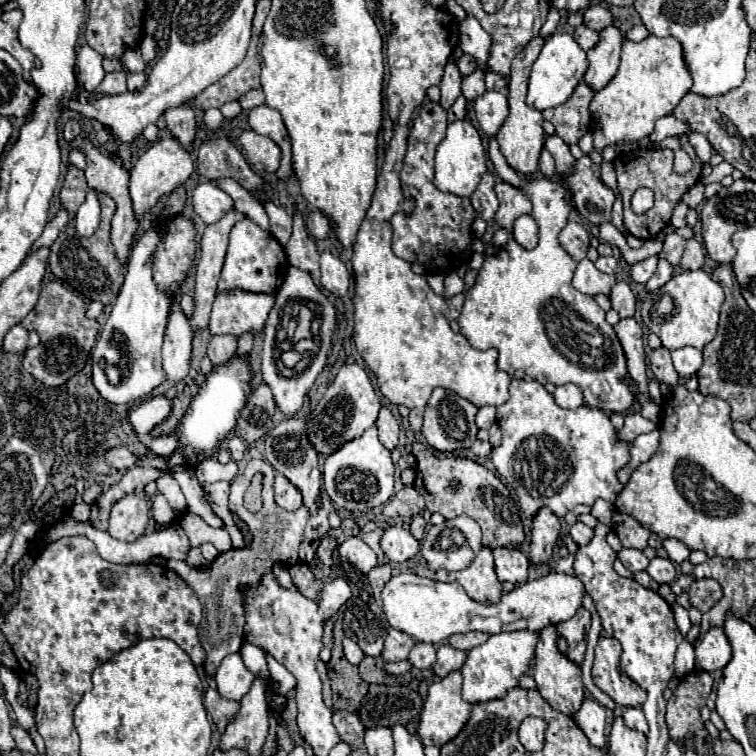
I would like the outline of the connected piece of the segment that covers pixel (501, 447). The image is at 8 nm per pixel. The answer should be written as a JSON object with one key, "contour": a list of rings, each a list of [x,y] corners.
{"contour":[[[512,380],[510,384],[510,400],[498,410],[498,426],[502,430],[502,440],[496,448],[492,448],[492,464],[500,476],[504,476],[514,492],[520,498],[520,508],[526,512],[528,518],[534,518],[540,508],[550,508],[554,516],[562,518],[566,512],[574,510],[578,504],[592,506],[596,498],[602,498],[606,502],[614,502],[616,496],[622,492],[622,484],[616,476],[616,472],[628,462],[628,444],[650,430],[656,430],[656,422],[644,418],[640,412],[632,412],[624,416],[624,428],[620,432],[620,442],[616,442],[616,430],[610,424],[610,416],[604,410],[592,408],[592,406],[580,406],[576,410],[564,410],[560,408],[552,394],[546,392],[546,388],[532,380]]]}

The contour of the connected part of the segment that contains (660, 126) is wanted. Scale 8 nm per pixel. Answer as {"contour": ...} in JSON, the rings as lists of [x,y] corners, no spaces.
{"contour":[[[672,114],[668,116],[662,116],[658,122],[656,122],[656,128],[654,132],[650,134],[650,140],[652,142],[662,142],[666,136],[680,136],[688,130],[688,126],[680,120],[676,120]]]}

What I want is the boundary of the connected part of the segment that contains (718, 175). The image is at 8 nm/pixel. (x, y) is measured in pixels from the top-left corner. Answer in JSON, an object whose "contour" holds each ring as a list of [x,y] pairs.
{"contour":[[[722,162],[722,164],[714,166],[714,170],[712,170],[712,174],[710,174],[708,178],[704,178],[704,184],[710,184],[710,182],[720,182],[724,176],[728,176],[728,174],[732,174],[732,172],[734,172],[734,168],[732,168],[728,162]]]}

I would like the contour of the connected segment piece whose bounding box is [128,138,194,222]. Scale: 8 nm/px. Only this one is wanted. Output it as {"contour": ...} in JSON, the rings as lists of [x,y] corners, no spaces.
{"contour":[[[166,138],[166,140],[158,140],[154,142],[136,162],[136,166],[130,170],[130,200],[132,200],[132,208],[134,208],[134,216],[140,222],[156,204],[160,198],[168,196],[174,188],[178,188],[182,182],[188,180],[188,176],[194,170],[194,162],[190,158],[188,152],[184,152],[184,148],[180,148],[180,144],[176,144],[174,138]]]}

